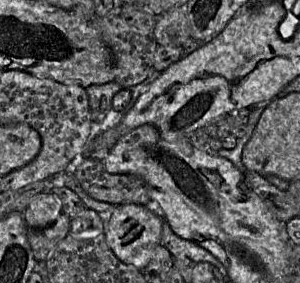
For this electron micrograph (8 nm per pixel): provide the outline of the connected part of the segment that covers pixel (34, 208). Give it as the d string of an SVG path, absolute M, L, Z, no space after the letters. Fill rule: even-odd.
M51 191L36 195L23 212L28 228L42 229L52 225L62 213L60 199Z

